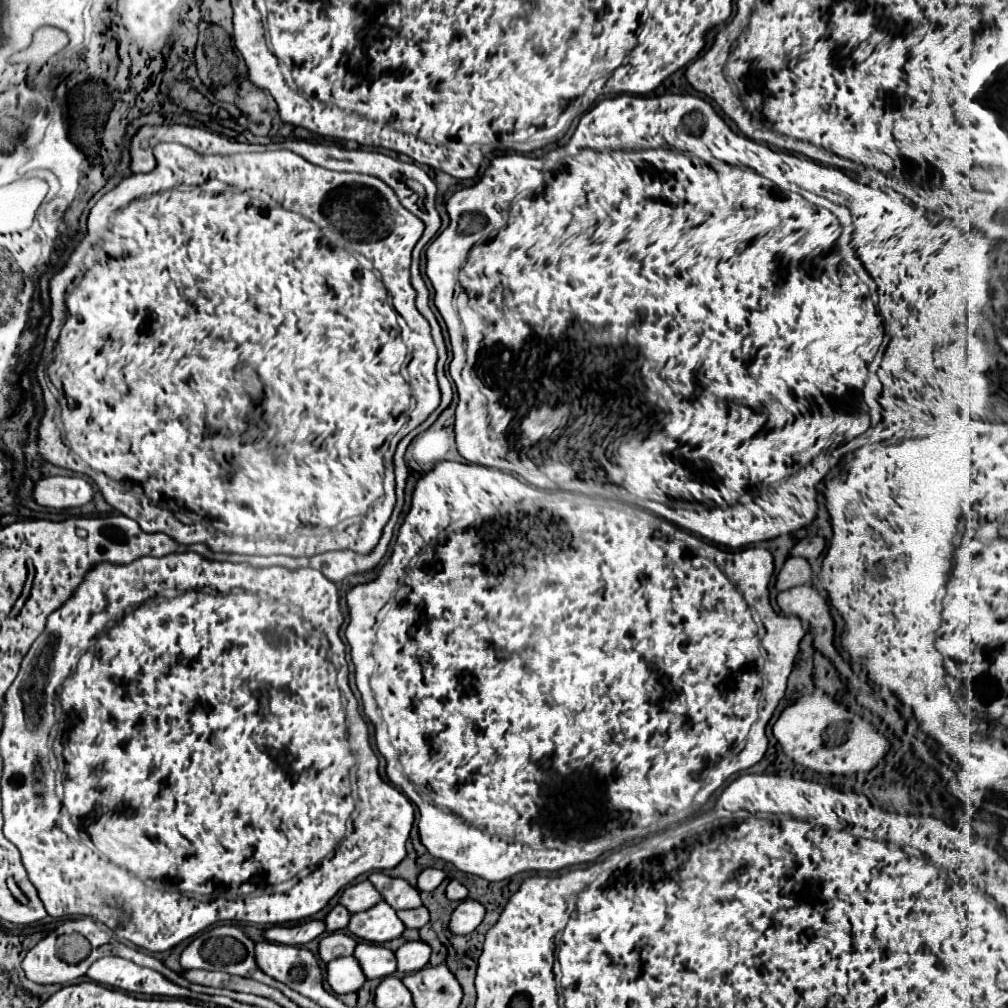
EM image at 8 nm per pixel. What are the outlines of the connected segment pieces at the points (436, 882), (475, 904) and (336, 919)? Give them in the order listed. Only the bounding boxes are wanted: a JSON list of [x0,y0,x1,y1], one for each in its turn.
[[418,868,446,890],[450,900,486,934],[326,904,352,932]]

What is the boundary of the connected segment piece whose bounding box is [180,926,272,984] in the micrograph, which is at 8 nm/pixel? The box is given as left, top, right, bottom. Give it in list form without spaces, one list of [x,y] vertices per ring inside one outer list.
[[[214,926],[208,928],[204,932],[200,932],[182,952],[180,956],[180,964],[186,970],[218,970],[218,972],[226,972],[226,974],[236,974],[236,976],[246,976],[252,978],[256,982],[262,984],[270,984],[270,976],[264,976],[264,972],[260,972],[260,968],[256,968],[256,960],[252,956],[256,948],[256,942],[242,932],[242,928],[238,926]]]

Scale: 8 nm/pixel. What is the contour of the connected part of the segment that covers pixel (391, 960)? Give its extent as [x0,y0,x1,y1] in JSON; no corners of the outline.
[354,942,396,978]

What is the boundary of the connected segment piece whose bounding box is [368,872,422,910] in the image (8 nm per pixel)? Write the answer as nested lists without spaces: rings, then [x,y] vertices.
[[[372,872],[368,876],[368,880],[380,890],[384,900],[396,910],[422,906],[420,892],[412,884],[408,884],[404,878],[394,878],[394,876],[388,876],[382,872]]]

